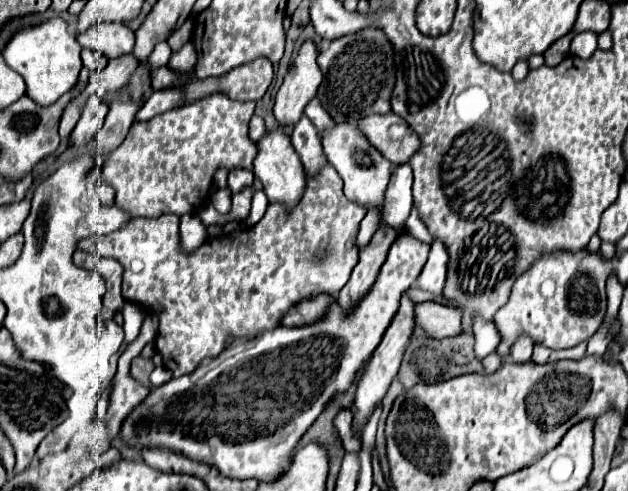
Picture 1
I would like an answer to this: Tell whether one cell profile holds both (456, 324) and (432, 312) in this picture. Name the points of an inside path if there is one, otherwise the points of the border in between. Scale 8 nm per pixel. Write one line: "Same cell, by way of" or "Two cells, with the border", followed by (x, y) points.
Same cell, by way of (444, 314)

